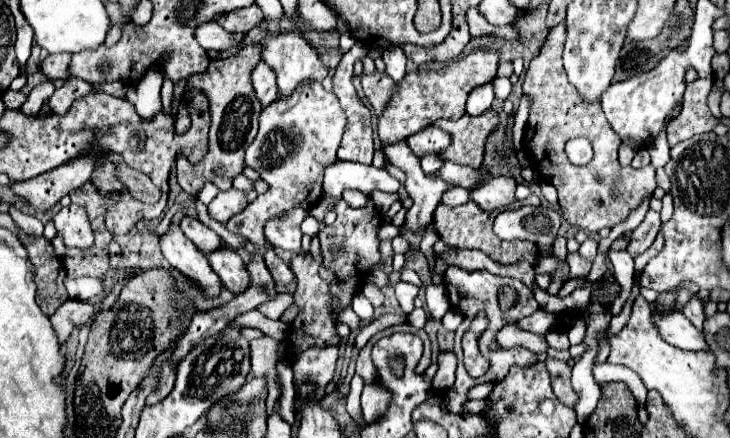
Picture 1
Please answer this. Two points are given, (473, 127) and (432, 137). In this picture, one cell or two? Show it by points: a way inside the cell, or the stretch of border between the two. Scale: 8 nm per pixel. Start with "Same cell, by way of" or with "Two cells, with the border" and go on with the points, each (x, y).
Two cells, with the border (434, 125), (437, 126), (437, 128), (440, 128), (441, 130), (447, 131), (452, 136), (452, 142), (450, 147), (444, 149), (440, 154)

